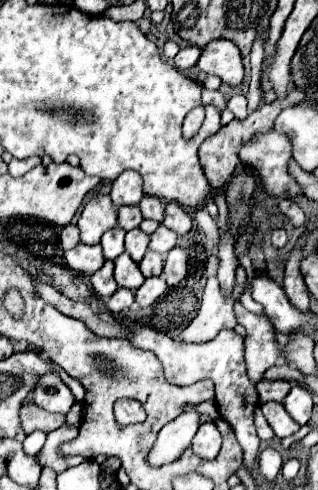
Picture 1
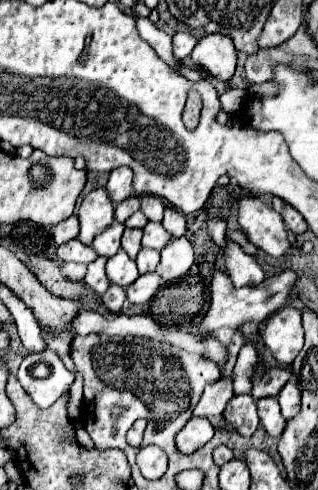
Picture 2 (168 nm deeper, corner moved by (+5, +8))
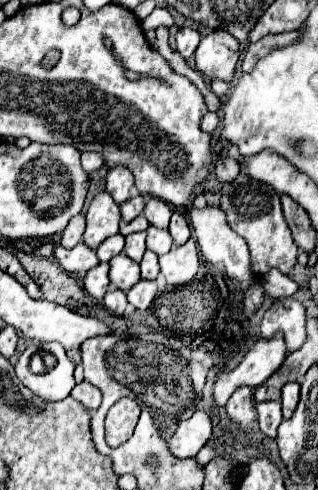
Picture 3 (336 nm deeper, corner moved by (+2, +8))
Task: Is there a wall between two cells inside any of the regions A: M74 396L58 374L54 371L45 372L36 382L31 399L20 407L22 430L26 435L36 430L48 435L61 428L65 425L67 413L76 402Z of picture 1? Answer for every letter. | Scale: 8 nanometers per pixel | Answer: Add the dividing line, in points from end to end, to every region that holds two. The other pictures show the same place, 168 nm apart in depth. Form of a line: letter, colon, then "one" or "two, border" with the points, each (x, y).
A: two, border (30, 399), (46, 411), (59, 412), (65, 415)

